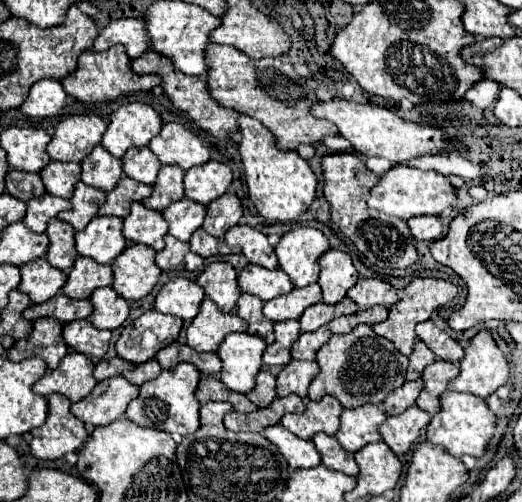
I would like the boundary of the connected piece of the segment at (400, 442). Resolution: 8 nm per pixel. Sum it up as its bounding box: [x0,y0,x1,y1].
[380,406,430,456]

